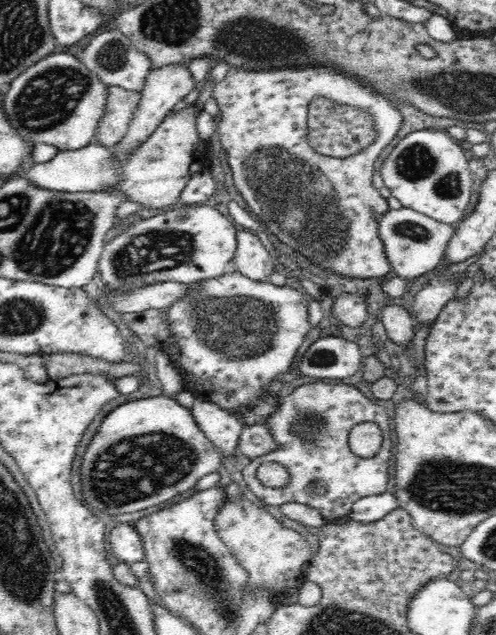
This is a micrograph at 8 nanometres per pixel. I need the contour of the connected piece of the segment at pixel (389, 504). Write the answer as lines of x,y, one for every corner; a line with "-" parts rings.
389,490
384,494
365,496
357,500
348,518
364,523
374,522
398,507
399,502
393,490

